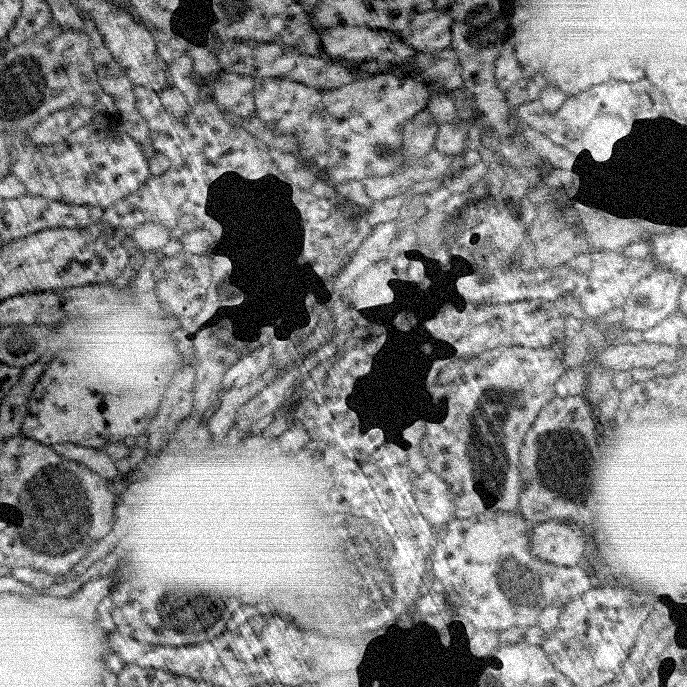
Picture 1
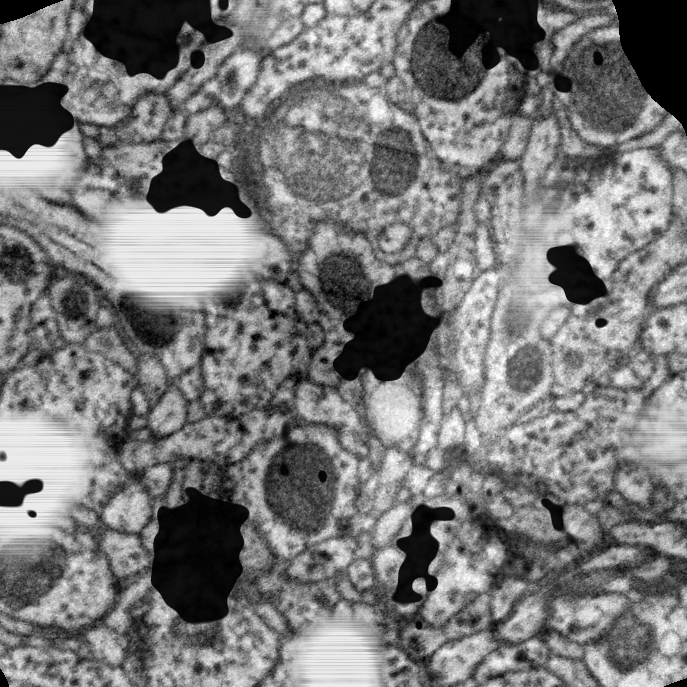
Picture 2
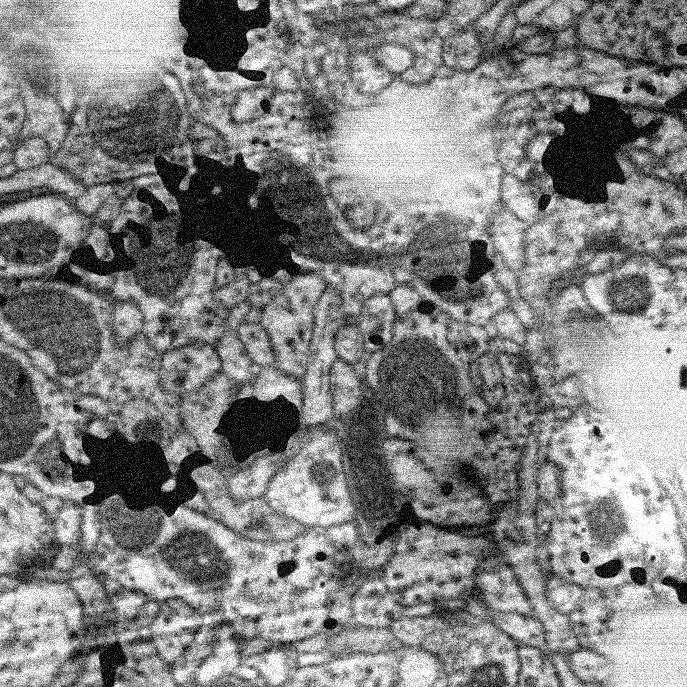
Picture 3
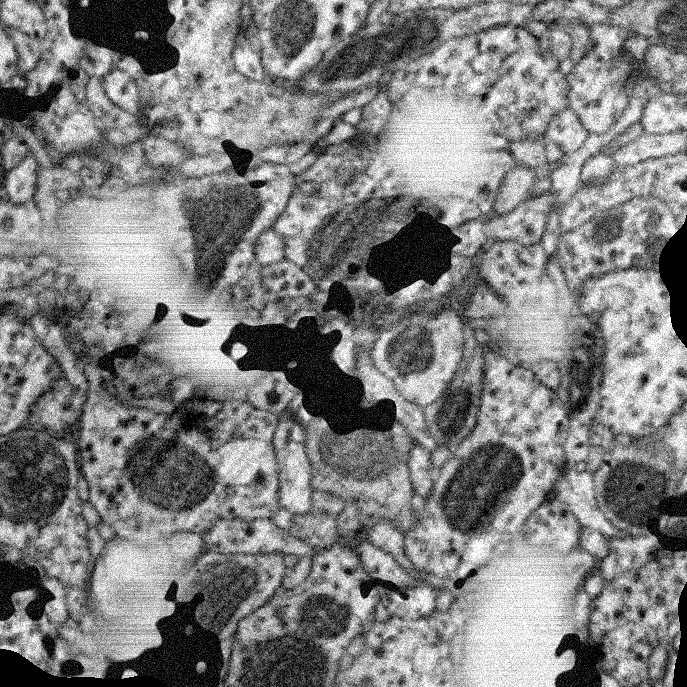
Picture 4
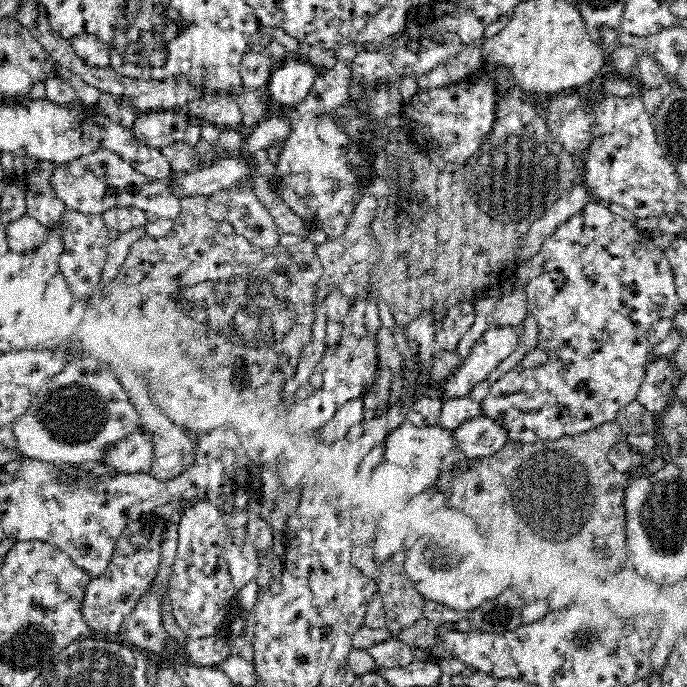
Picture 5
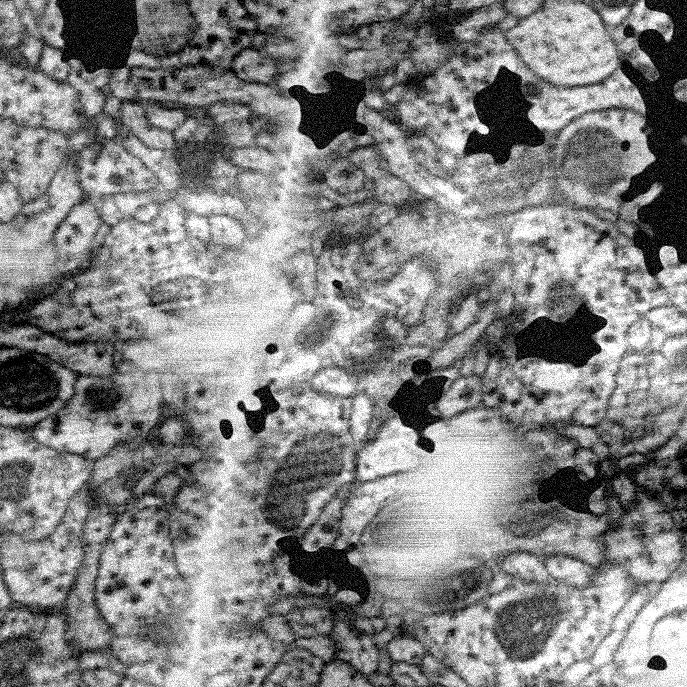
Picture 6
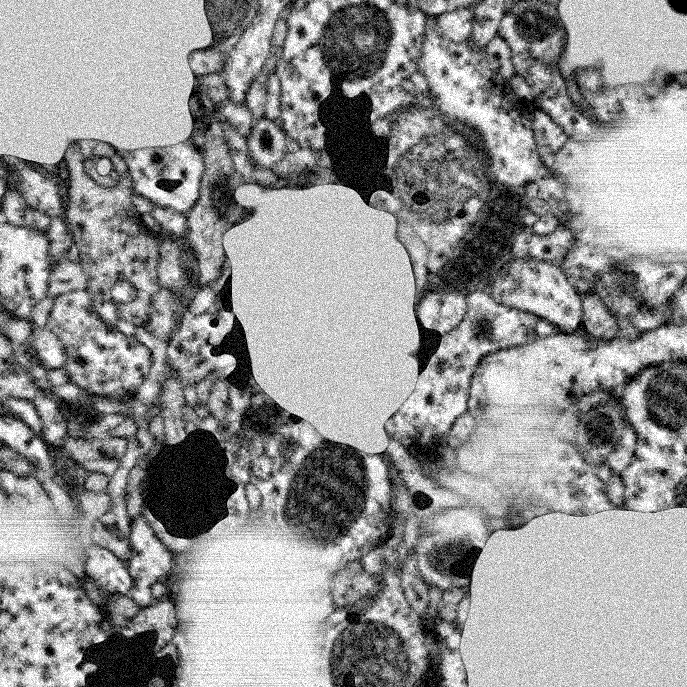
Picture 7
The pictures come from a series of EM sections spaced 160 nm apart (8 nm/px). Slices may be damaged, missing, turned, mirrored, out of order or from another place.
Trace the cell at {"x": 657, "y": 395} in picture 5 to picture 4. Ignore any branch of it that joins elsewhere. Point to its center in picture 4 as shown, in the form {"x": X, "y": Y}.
{"x": 235, "y": 536}

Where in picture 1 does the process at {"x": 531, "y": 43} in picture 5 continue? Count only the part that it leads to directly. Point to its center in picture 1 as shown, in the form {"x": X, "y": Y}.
{"x": 684, "y": 68}

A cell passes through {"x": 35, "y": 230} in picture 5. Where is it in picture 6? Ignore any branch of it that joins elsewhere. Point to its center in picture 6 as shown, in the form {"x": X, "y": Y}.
{"x": 3, "y": 202}

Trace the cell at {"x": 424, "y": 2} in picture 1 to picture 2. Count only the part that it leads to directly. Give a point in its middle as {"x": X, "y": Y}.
{"x": 534, "y": 653}

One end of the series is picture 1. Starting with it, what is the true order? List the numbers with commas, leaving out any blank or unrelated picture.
1, 2, 7, 3, 4, 6, 5

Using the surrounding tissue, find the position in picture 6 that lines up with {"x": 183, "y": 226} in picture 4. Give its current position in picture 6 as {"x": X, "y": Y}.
{"x": 319, "y": 288}

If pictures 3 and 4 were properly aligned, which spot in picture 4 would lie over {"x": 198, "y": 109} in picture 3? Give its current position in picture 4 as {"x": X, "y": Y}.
{"x": 30, "y": 411}

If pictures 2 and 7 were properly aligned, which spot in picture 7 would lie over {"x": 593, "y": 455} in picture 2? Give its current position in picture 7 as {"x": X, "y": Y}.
{"x": 69, "y": 347}

